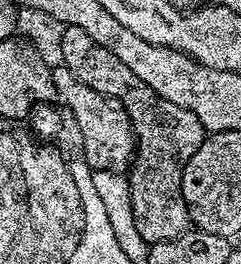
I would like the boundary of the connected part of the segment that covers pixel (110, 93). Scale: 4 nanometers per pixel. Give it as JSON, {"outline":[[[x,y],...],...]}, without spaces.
{"outline":[[[64,26],[61,57],[62,66],[69,69],[74,79],[108,99],[116,99],[125,113],[129,113],[131,127],[135,130],[135,157],[129,168],[129,180],[133,217],[141,237],[150,245],[184,235],[192,221],[181,193],[181,177],[185,165],[189,165],[189,157],[203,144],[205,132],[201,121],[197,121],[189,109],[181,109],[181,105],[173,105],[173,101],[165,101],[165,97],[149,89],[129,65],[113,57],[109,49],[97,45],[85,29]]]}

